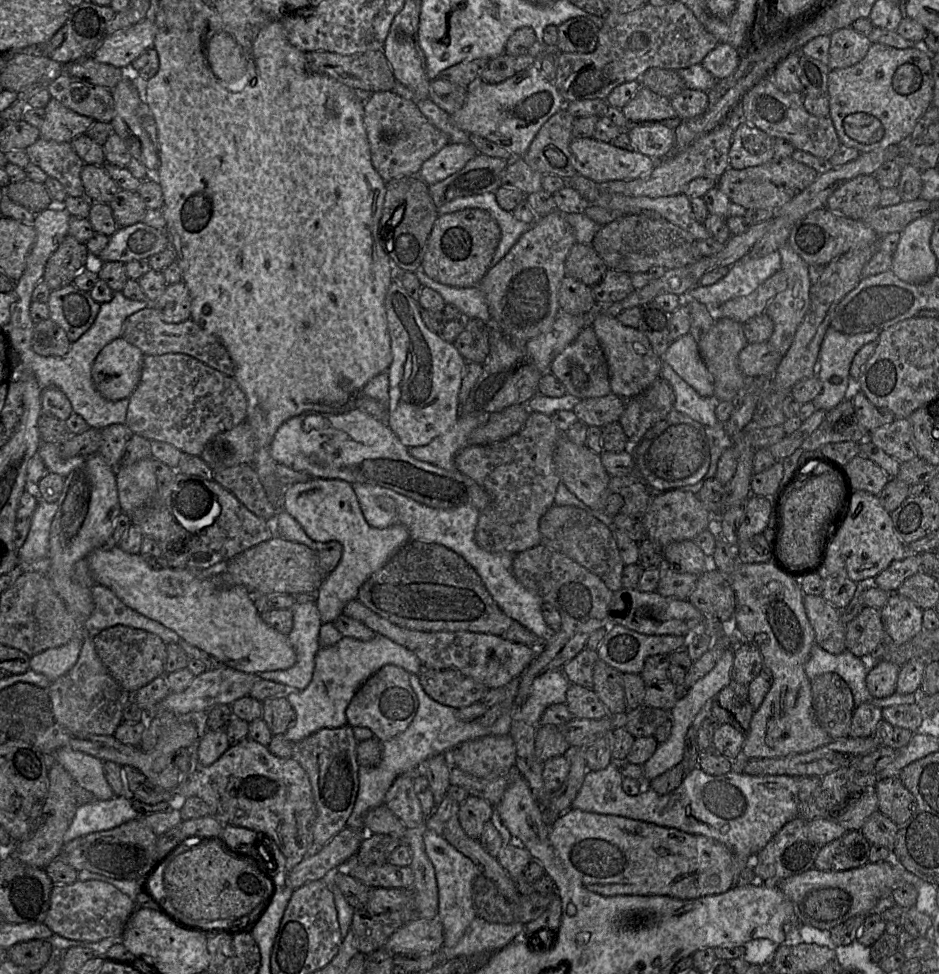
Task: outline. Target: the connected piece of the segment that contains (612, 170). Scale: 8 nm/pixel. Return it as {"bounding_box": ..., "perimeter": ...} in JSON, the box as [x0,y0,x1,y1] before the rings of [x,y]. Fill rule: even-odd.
{"bounding_box":[569,138,656,182],"perimeter":[[[595,138],[572,139],[569,149],[573,157],[573,165],[577,174],[594,182],[607,182],[616,180],[634,180],[649,173],[655,166],[656,160],[639,153],[628,151],[605,143]]]}

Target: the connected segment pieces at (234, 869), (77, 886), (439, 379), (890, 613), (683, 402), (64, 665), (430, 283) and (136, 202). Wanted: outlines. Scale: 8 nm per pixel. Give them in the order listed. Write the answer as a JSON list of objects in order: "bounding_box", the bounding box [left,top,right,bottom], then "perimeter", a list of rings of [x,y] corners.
[{"bounding_box":[163,840,271,924],"perimeter":[[[210,840],[187,845],[184,852],[173,858],[164,870],[163,884],[166,893],[163,909],[193,924],[240,919],[271,891],[271,883],[261,868],[249,858],[227,853]]]},{"bounding_box":[44,880,135,942],"perimeter":[[[77,880],[68,885],[54,885],[50,909],[44,924],[53,933],[71,940],[90,942],[105,938],[120,940],[126,922],[134,910],[135,902],[113,885],[97,880]]]},{"bounding_box":[384,276,466,448],"perimeter":[[[395,276],[387,290],[384,305],[393,356],[387,370],[390,386],[385,422],[407,448],[425,446],[447,432],[460,416],[458,395],[466,360],[452,343],[427,328],[419,303],[410,297]]]},{"bounding_box":[880,592,923,644],"perimeter":[[[898,592],[890,594],[880,613],[887,640],[893,644],[907,643],[923,630],[923,610]]]},{"bounding_box":[660,362,723,428],"perimeter":[[[662,362],[660,377],[666,380],[673,389],[674,410],[703,426],[723,428],[723,423],[720,423],[715,416],[715,408],[720,401],[714,395],[700,396],[666,362]]]},{"bounding_box":[30,637,83,682],"perimeter":[[[73,637],[62,646],[46,649],[30,658],[30,669],[45,675],[53,682],[73,668],[82,645],[83,639]]]},{"bounding_box":[414,266,490,324],"perimeter":[[[421,266],[414,273],[423,286],[438,292],[446,304],[456,306],[464,319],[478,318],[486,324],[490,320],[487,302],[478,286],[459,288],[439,283],[430,278]]]},{"bounding_box":[109,190,147,228],"perimeter":[[[120,190],[109,203],[119,228],[142,222],[147,207],[136,191]]]}]

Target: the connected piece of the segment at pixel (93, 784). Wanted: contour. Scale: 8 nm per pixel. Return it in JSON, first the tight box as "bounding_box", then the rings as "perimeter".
{"bounding_box":[53,748,114,800],"perimeter":[[[70,748],[56,750],[53,759],[63,766],[79,786],[93,793],[97,799],[109,800],[114,796],[104,775],[102,760]]]}

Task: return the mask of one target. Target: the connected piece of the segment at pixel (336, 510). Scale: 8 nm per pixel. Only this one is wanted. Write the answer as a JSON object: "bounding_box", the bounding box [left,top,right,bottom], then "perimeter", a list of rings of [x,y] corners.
{"bounding_box":[282,478,411,623],"perimeter":[[[310,478],[306,482],[285,487],[282,509],[295,518],[316,543],[338,541],[343,546],[338,565],[325,576],[315,593],[322,623],[333,622],[349,601],[357,599],[361,585],[395,552],[411,541],[408,530],[402,524],[383,529],[369,525],[352,485],[340,479]]]}

